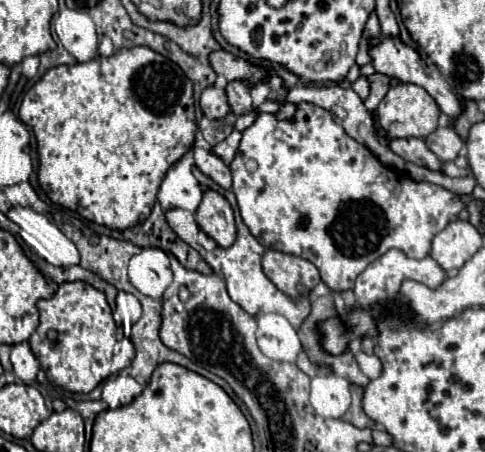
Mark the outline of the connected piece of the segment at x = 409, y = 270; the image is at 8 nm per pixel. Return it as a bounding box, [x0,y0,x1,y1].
[354,249,446,307]

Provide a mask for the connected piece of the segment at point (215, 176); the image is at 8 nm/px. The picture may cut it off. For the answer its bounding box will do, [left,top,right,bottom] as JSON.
[194,149,232,189]

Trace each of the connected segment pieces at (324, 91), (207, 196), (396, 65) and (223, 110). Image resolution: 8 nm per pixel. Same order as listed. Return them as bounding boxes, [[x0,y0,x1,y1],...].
[[266,85,366,141],[194,191,236,247],[370,37,464,119],[200,87,230,119]]

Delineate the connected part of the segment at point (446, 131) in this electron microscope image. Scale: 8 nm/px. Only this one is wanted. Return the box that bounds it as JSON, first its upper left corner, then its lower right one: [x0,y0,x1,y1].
[426,127,462,161]

